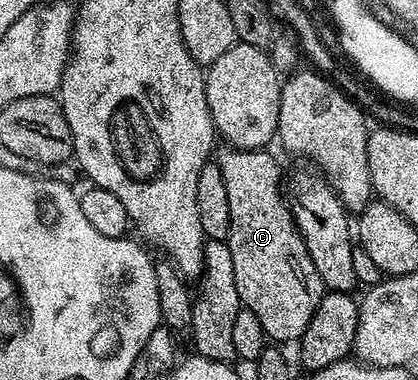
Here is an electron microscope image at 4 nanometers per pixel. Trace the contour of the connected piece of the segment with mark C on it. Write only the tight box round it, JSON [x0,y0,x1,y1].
[216,147,324,342]

